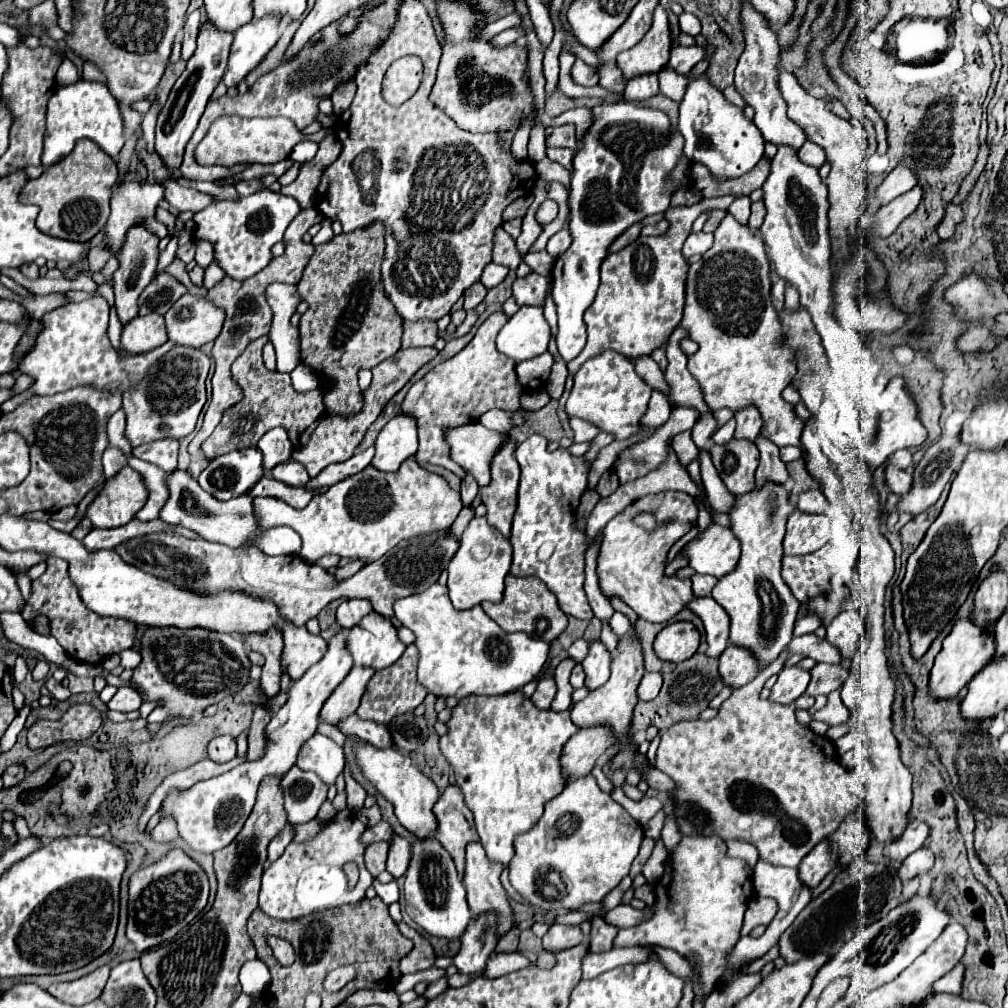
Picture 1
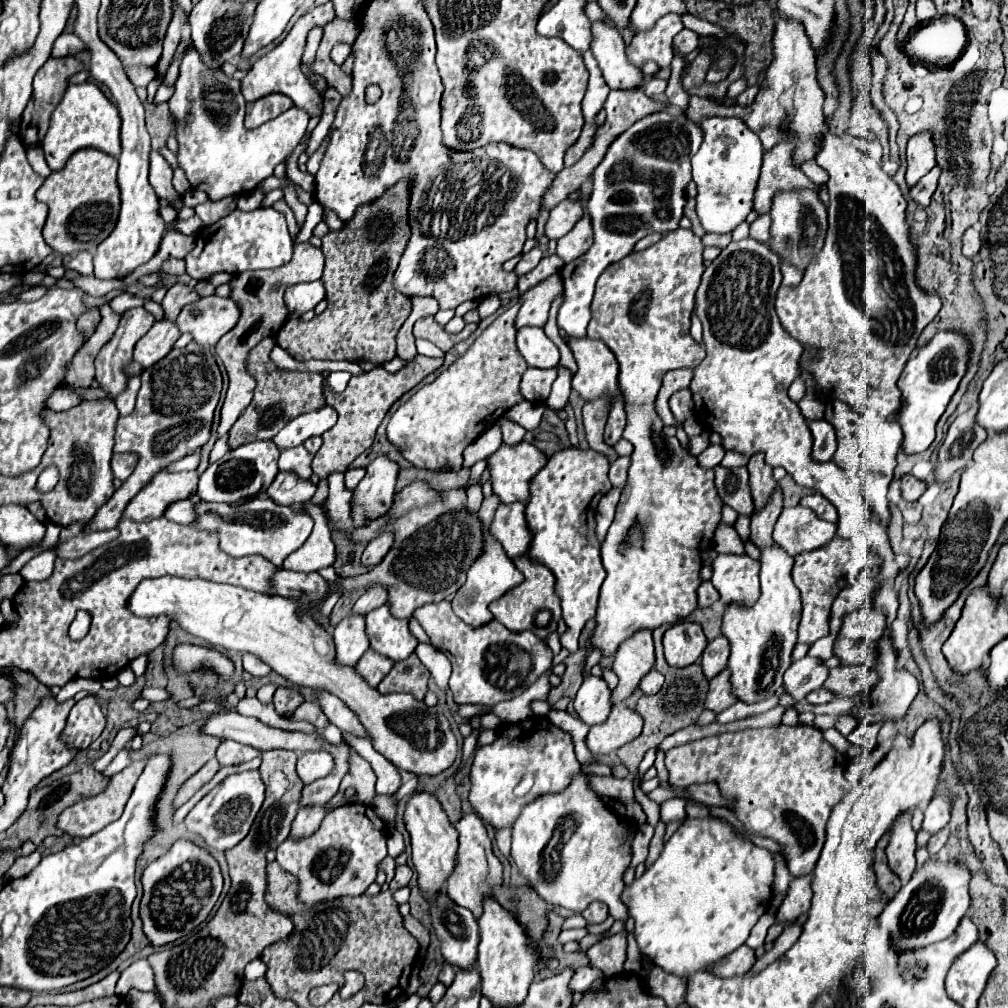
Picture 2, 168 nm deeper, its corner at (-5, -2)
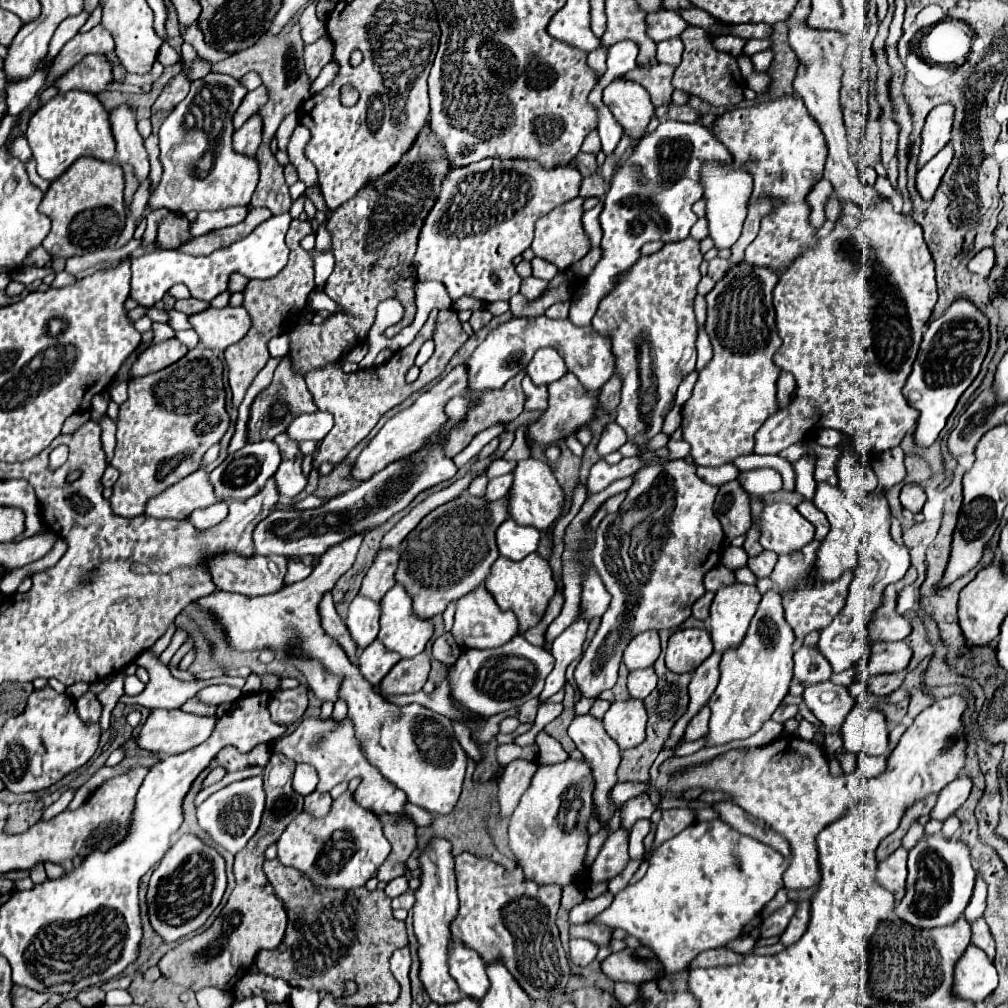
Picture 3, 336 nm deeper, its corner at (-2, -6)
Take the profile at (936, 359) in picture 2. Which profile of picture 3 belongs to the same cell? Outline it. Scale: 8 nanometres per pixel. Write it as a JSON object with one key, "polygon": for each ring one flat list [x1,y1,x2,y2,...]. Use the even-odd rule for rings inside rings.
{"polygon":[[957,296,957,300,953,300,953,304,929,324,927,332,923,334,921,350,913,364,913,372,903,388,907,402,921,412,915,430,917,446,931,446,937,440,939,432,947,424,949,414,957,406,957,400,979,374,987,350,989,318,985,316,985,312,973,306,971,300,965,300,965,296]]}

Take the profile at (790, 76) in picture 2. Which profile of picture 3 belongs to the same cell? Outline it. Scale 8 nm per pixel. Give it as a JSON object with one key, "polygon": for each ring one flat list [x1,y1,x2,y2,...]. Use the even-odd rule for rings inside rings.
{"polygon":[[789,96,789,98,779,98,779,100,767,102,767,104,757,104,753,108,731,110,717,118,717,122,713,126,713,134,733,154,733,158,737,160,737,166,741,166,743,170,747,170,753,176,753,192,751,192,749,202,759,200,759,198,781,200,779,208,773,208,773,212,769,212,761,218,759,234,753,240,753,244,749,244,745,250,747,262,753,266,769,268,773,272,785,270,795,258,803,256,809,248,815,248,817,238,819,238,819,230,809,224,809,204,805,202,809,188,813,188,813,184,823,178,823,168,825,168,825,160,827,160,827,142,825,142,825,136,823,136,819,124,809,116,809,112,799,96]]}

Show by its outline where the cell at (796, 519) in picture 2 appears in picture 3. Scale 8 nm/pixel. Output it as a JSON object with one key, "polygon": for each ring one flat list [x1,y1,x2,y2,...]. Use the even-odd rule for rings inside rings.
{"polygon":[[785,502,767,504,761,510,759,530,761,546,775,554,789,554,801,550,815,536,813,524,809,524,797,512,797,508]]}

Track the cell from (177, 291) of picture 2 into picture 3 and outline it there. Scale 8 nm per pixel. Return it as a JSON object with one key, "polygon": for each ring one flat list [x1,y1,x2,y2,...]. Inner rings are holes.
{"polygon":[[189,298,189,300,177,300,177,302,175,302,175,310,185,312,187,316,197,314,197,312,203,312,203,310,207,310,207,308,209,308,207,302,201,302,201,300,195,300,195,298]]}

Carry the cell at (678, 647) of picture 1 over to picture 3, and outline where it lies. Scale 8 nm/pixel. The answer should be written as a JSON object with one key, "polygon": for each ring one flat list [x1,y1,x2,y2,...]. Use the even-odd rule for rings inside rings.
{"polygon":[[685,628,671,634,665,652,665,662,671,672,677,674,693,672,701,662,709,658,711,652,713,652,713,644,707,630]]}

